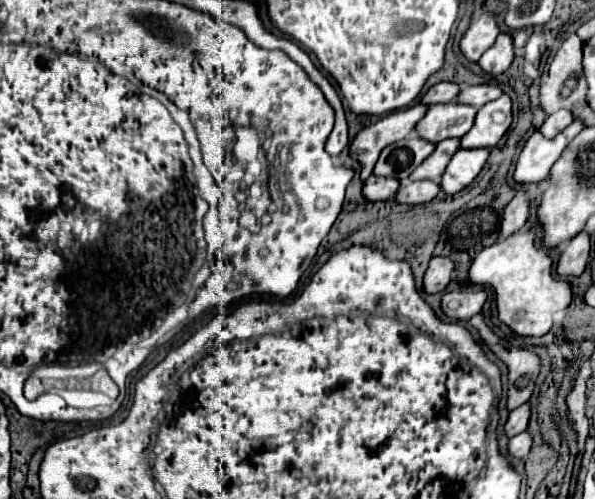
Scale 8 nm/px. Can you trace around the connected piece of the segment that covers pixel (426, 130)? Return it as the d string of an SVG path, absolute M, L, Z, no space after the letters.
M435 104L429 108L425 118L417 124L415 132L423 140L433 144L445 138L461 138L473 126L477 108L467 104Z

